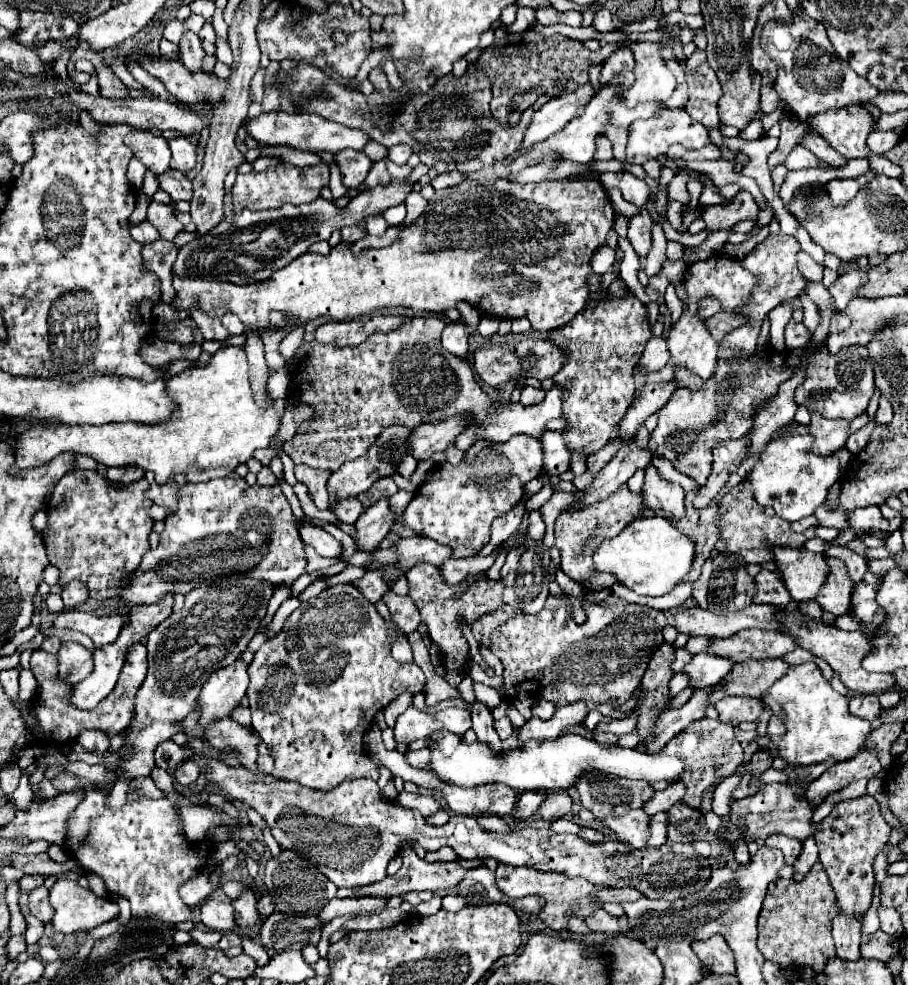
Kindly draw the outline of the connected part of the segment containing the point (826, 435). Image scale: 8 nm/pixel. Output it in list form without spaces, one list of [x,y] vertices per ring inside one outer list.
[[[813,413],[809,433],[815,435],[815,453],[833,453],[843,449],[849,437],[849,421],[825,419],[823,415]]]

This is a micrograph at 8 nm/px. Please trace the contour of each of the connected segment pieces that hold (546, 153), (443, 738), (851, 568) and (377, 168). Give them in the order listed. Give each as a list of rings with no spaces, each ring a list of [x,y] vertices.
[[[603,85],[599,89],[599,93],[585,105],[585,111],[583,111],[581,117],[571,119],[561,131],[547,137],[545,141],[535,143],[527,153],[519,153],[509,163],[509,177],[515,177],[525,167],[531,167],[531,165],[535,165],[535,163],[539,163],[543,159],[549,159],[549,157],[553,157],[553,159],[571,159],[571,161],[577,161],[577,163],[589,163],[589,161],[593,161],[593,155],[595,155],[595,141],[597,141],[597,137],[605,135],[607,125],[627,129],[635,119],[651,119],[663,109],[669,109],[669,107],[665,103],[639,103],[633,109],[627,109],[625,97],[621,93],[617,93],[617,87],[615,85]]]
[[[439,731],[439,733],[435,733],[435,735],[431,735],[433,739],[437,739],[437,743],[433,745],[433,747],[439,747],[443,753],[453,753],[455,751],[455,747],[459,745],[459,735],[455,735],[455,733],[451,733],[451,731]]]
[[[831,547],[829,551],[825,551],[825,555],[835,557],[835,559],[841,559],[841,561],[845,563],[847,571],[851,573],[851,579],[853,579],[855,583],[859,583],[861,577],[863,577],[863,573],[867,571],[867,563],[865,563],[865,559],[859,557],[857,553],[851,553],[849,549],[843,549],[843,547]]]
[[[377,161],[373,165],[373,169],[371,169],[365,183],[367,183],[367,187],[375,187],[375,185],[387,185],[389,181],[391,181],[391,177],[389,177],[389,173],[385,169],[385,161]]]

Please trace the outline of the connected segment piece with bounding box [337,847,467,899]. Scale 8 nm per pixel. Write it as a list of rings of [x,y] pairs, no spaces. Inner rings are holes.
[[[407,847],[403,849],[401,853],[403,857],[403,865],[401,869],[395,873],[395,875],[387,875],[383,881],[377,881],[375,885],[369,885],[369,887],[363,887],[363,889],[339,889],[337,891],[337,897],[339,899],[345,899],[345,897],[359,897],[359,895],[407,895],[409,891],[435,891],[435,893],[449,893],[449,891],[455,891],[461,883],[461,879],[465,877],[467,869],[463,869],[457,861],[451,861],[451,863],[427,863],[423,859],[419,859],[413,851],[413,847]]]

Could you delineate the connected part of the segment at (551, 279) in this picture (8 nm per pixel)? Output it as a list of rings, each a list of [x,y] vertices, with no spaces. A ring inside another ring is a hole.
[[[571,177],[551,183],[525,185],[507,179],[497,179],[493,183],[465,179],[459,185],[435,191],[423,215],[413,221],[389,247],[369,247],[353,257],[351,243],[339,243],[327,257],[305,253],[287,267],[273,271],[273,275],[263,283],[259,281],[251,285],[201,279],[175,281],[173,285],[189,285],[189,289],[179,289],[171,305],[183,311],[199,307],[211,319],[221,319],[223,315],[233,313],[247,329],[265,329],[271,323],[269,315],[273,311],[281,313],[287,323],[307,323],[321,317],[349,321],[391,307],[407,307],[413,311],[443,315],[447,309],[455,309],[459,301],[465,301],[473,307],[481,307],[481,313],[487,317],[527,317],[535,331],[547,333],[563,327],[585,309],[589,297],[587,279],[591,273],[591,259],[605,245],[605,235],[613,227],[613,221],[615,211],[609,203],[605,187],[597,179]]]

